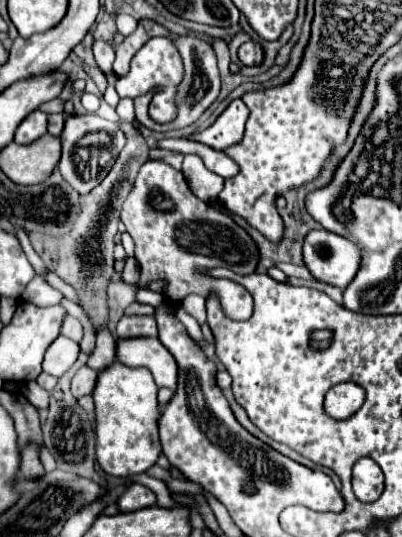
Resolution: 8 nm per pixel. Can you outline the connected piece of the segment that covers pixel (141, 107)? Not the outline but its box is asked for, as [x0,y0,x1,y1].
[134,89,160,127]

